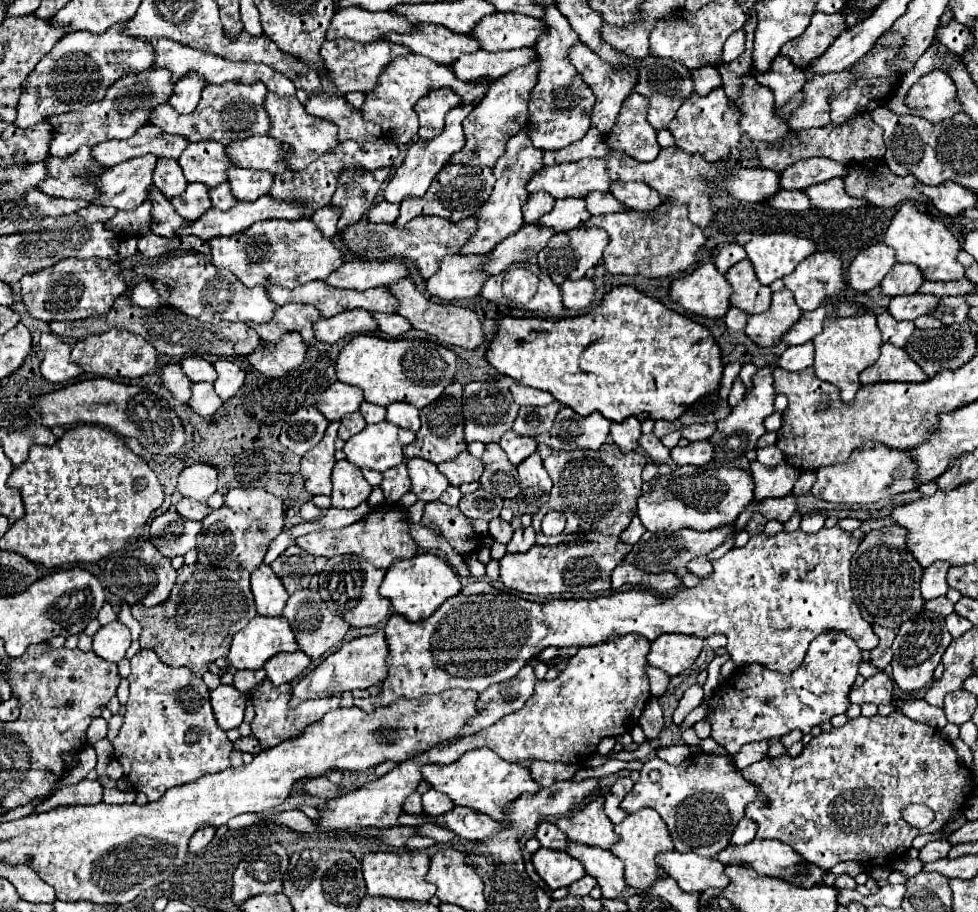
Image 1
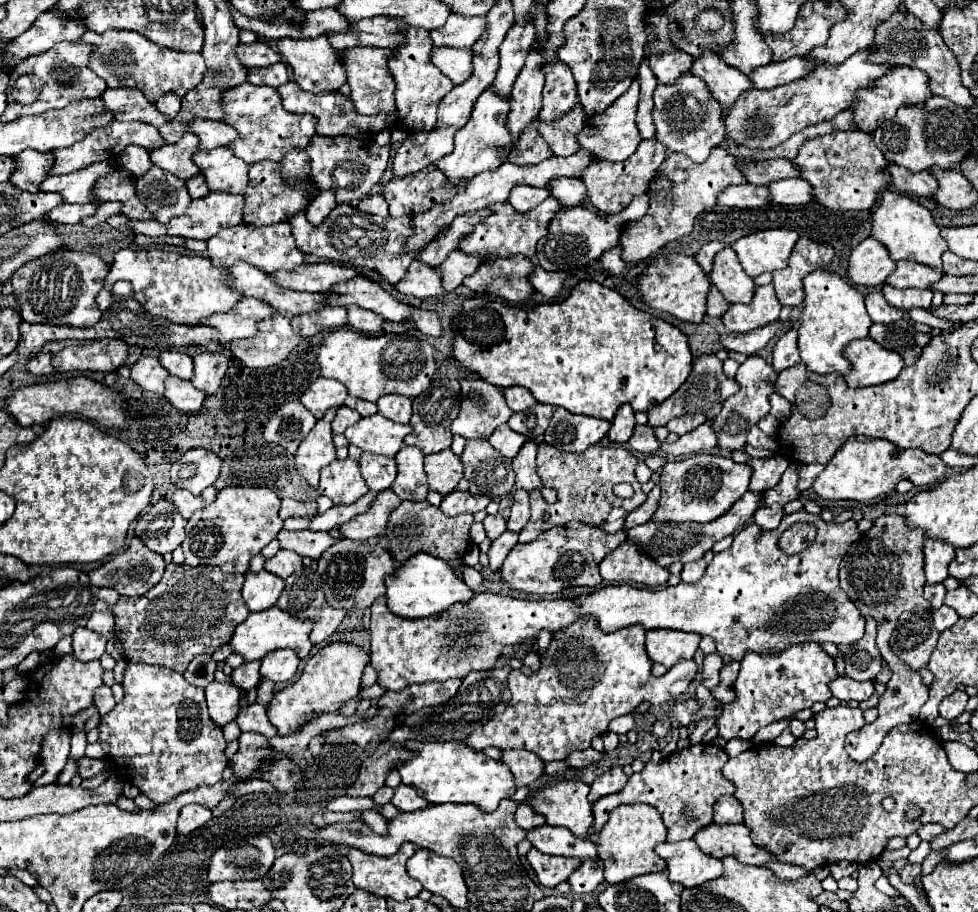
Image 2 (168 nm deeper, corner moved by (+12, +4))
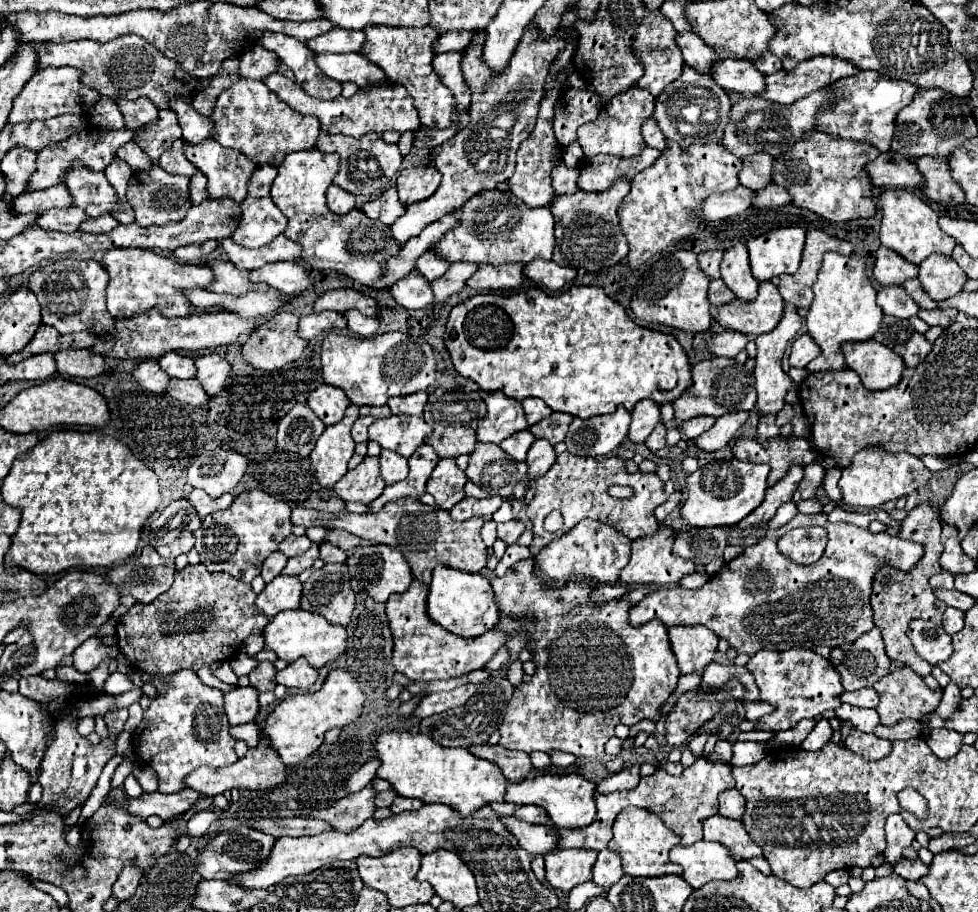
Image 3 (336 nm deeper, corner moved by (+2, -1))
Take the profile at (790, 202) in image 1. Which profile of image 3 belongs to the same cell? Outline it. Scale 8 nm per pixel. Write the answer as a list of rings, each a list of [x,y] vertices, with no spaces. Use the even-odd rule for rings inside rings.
[[[738,186],[724,194],[710,194],[700,210],[700,220],[712,222],[712,220],[724,220],[742,214],[746,208],[752,206],[750,200],[752,200],[752,190],[744,186]]]

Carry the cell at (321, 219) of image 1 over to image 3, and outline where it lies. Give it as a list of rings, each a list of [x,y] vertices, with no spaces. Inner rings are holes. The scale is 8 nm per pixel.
[[[334,184],[326,190],[326,202],[328,202],[328,208],[336,214],[346,214],[356,208],[356,196],[348,194],[346,190]]]

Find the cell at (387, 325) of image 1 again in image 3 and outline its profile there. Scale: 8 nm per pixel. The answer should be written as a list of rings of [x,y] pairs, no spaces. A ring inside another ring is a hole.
[[[348,310],[342,316],[346,318],[348,328],[352,332],[356,332],[358,336],[372,336],[372,334],[376,334],[376,330],[380,326],[380,320],[378,318],[368,318],[368,316],[360,314],[358,310]]]

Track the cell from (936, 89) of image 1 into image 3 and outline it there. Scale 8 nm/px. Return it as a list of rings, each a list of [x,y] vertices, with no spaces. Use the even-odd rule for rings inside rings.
[[[864,70],[860,74],[854,74],[852,78],[842,78],[840,82],[832,84],[834,90],[844,90],[840,94],[840,102],[832,102],[828,110],[820,110],[820,118],[816,118],[816,130],[838,136],[844,140],[860,140],[866,142],[880,152],[890,150],[892,140],[892,122],[896,114],[912,102],[914,92],[918,90],[914,84],[906,80],[894,80],[888,76],[882,76],[874,70]]]

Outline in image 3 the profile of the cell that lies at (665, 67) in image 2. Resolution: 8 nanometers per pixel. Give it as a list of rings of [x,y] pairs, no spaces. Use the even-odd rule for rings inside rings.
[[[660,10],[650,12],[642,24],[636,30],[636,38],[632,44],[632,52],[638,56],[642,68],[644,68],[644,76],[636,82],[638,88],[646,88],[648,92],[652,92],[654,96],[660,94],[660,90],[664,90],[670,82],[674,82],[680,74],[682,74],[682,54],[676,46],[676,30],[672,26],[672,22],[668,22],[668,18],[664,18],[664,14],[660,14]]]

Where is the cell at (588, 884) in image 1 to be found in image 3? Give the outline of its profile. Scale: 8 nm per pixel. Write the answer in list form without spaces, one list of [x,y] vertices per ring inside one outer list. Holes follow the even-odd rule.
[[[608,848],[598,852],[598,860],[594,866],[594,876],[592,880],[602,886],[604,890],[608,890],[612,884],[616,884],[622,878],[622,862],[620,856],[616,852],[610,852]]]

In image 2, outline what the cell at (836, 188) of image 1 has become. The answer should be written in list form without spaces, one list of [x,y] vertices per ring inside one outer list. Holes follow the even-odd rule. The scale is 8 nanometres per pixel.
[[[782,179],[774,181],[770,187],[770,197],[780,205],[808,205],[814,203],[814,195],[810,193],[810,185],[804,179]]]

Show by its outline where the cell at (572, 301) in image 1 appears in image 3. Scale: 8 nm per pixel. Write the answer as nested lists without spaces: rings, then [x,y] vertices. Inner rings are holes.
[[[536,258],[528,266],[524,266],[524,274],[528,274],[528,278],[538,286],[544,284],[548,290],[562,290],[574,280],[576,270],[568,266],[558,266],[552,260],[546,262],[542,258]]]

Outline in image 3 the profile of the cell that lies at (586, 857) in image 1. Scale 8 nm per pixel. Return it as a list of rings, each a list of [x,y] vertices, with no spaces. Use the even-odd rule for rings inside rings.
[[[500,816],[500,820],[508,826],[508,832],[512,832],[518,840],[518,846],[526,850],[528,854],[548,854],[556,850],[558,834],[550,826],[538,826],[530,822],[520,822],[514,816]]]

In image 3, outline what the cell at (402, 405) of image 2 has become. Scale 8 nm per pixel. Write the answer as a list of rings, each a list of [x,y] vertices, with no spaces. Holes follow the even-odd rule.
[[[416,392],[408,396],[396,396],[388,400],[388,406],[392,414],[410,414],[410,416],[422,416],[424,406],[428,400],[428,392]]]

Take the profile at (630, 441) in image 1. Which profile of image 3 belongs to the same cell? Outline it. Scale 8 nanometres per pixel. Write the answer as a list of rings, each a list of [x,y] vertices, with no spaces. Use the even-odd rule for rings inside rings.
[[[644,400],[634,406],[630,416],[632,416],[632,422],[630,422],[628,438],[632,442],[644,442],[654,430],[654,426],[660,422],[660,406],[656,406],[656,402]]]

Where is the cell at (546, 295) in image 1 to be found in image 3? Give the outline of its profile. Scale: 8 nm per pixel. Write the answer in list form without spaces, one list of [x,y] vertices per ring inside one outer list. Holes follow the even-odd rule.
[[[506,262],[500,266],[478,264],[478,272],[468,278],[466,286],[476,288],[480,292],[518,288],[524,282],[522,268],[524,268],[524,264],[516,264],[516,262]]]

